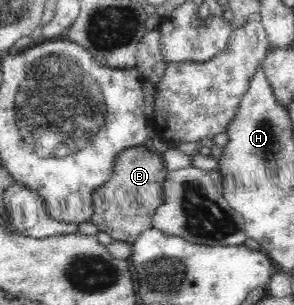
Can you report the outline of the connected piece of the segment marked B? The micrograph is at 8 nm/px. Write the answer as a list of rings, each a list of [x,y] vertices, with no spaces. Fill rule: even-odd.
[[[143,144],[119,153],[111,171],[109,180],[94,194],[95,214],[88,222],[93,223],[99,232],[109,235],[111,240],[132,245],[145,230],[154,228],[154,215],[164,202],[163,182],[168,170],[162,153]]]

